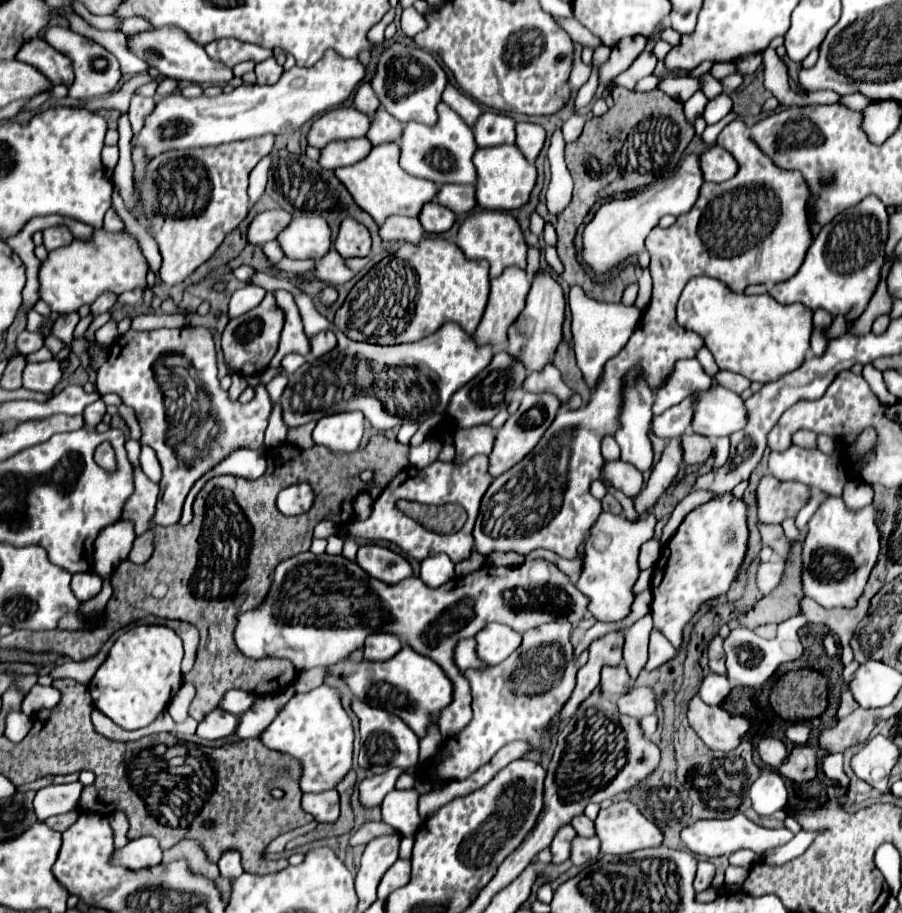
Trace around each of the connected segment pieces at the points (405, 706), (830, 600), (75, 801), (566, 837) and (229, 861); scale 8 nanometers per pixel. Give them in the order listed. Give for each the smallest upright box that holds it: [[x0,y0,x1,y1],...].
[[330,647,454,739],[804,497,880,609],[34,783,82,821],[550,825,576,863],[218,851,244,879]]

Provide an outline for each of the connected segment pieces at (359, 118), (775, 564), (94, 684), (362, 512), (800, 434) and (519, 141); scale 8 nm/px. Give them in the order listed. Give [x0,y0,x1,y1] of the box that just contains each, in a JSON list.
[[308,107,370,149],[758,559,784,595],[88,625,184,731],[353,493,373,520],[792,431,818,449],[516,123,546,161]]

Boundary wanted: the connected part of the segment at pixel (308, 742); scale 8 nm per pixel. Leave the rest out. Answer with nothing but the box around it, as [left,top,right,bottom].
[262,685,354,791]

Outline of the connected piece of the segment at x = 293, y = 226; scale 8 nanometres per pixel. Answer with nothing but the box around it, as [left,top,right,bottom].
[278,217,332,259]

